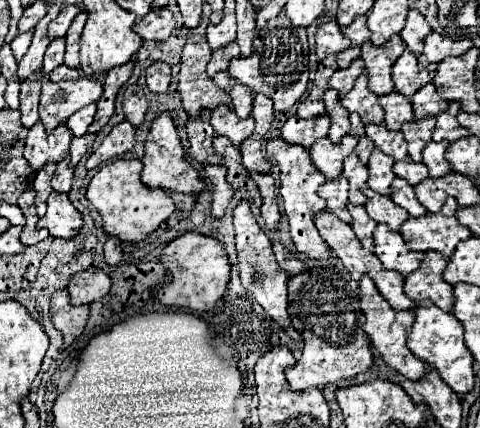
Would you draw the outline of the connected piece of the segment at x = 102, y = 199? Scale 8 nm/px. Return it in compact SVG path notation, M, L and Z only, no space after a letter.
M115 159L105 163L91 179L87 187L87 199L101 213L103 229L107 235L115 235L121 241L141 241L153 233L175 211L175 203L163 189L151 189L141 183L139 159Z

